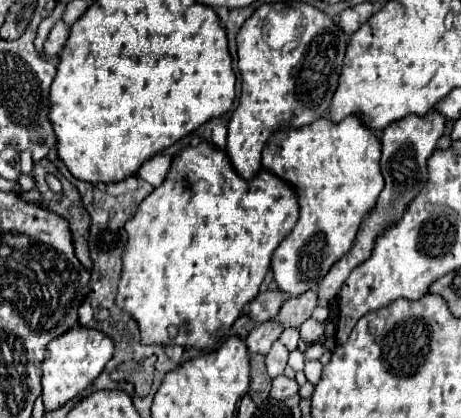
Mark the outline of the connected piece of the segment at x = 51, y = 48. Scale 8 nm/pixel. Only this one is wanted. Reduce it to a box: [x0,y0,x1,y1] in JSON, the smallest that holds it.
[44,21,68,55]

